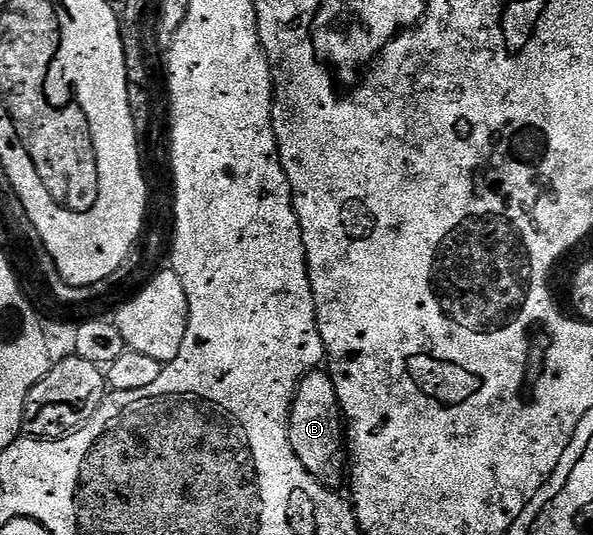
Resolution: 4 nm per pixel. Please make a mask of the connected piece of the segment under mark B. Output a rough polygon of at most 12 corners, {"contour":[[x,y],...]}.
{"contour":[[325,369],[302,377],[290,439],[313,478],[337,487],[348,434]]}

